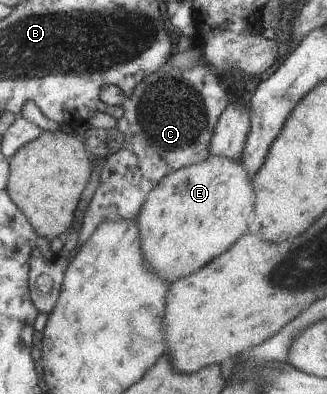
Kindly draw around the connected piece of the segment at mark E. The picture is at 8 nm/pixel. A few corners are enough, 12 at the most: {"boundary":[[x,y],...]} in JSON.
{"boundary":[[240,161],[166,174],[136,216],[148,269],[171,284],[243,233]]}

